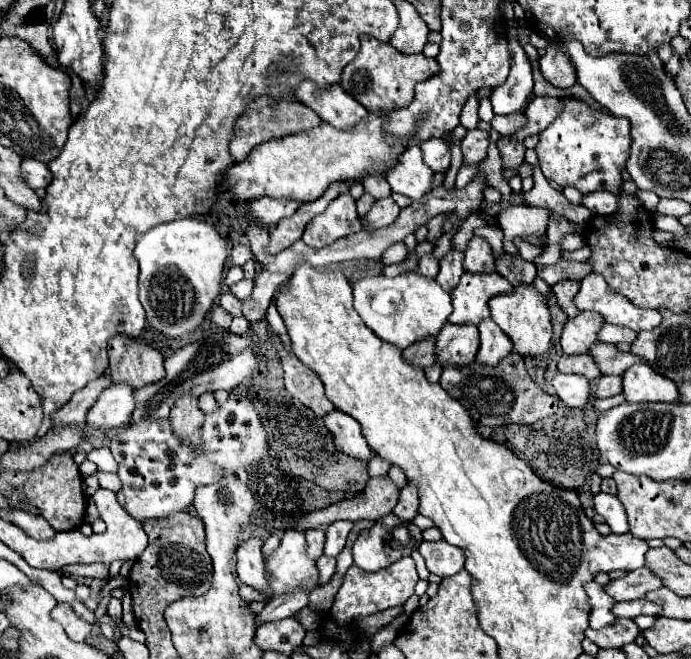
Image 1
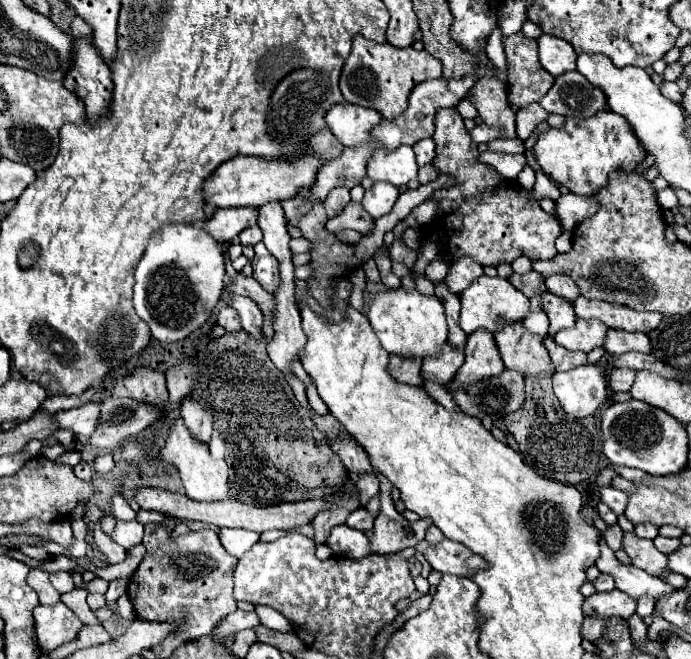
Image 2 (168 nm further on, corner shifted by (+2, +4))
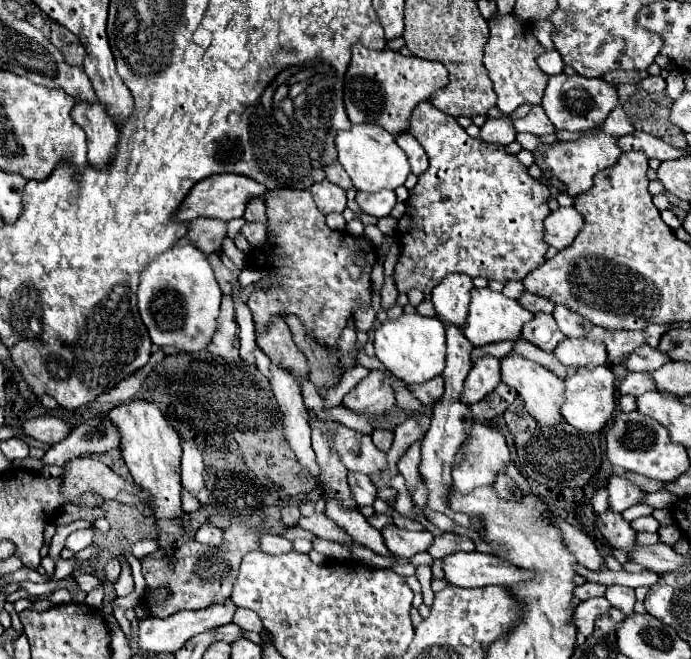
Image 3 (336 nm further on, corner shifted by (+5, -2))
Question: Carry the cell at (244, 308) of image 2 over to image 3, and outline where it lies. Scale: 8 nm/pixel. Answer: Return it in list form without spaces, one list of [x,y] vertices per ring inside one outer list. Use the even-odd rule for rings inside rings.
[[[255,350],[255,358],[257,358],[257,368],[259,368],[259,372],[265,374],[267,380],[271,380],[271,372],[269,372],[269,368],[271,368],[271,360],[269,360],[261,350]]]

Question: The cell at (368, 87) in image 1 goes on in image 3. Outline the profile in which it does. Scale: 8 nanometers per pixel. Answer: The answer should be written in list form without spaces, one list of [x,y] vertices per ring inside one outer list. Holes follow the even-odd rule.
[[[361,44],[353,46],[349,70],[345,74],[345,108],[353,124],[379,124],[389,134],[397,136],[409,128],[413,108],[429,100],[439,88],[449,84],[447,68],[441,62],[403,56],[389,48],[377,52]]]

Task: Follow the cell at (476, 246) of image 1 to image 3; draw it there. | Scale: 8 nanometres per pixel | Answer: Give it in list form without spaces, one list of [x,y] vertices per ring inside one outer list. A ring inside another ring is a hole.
[[[449,274],[449,278],[443,278],[443,282],[431,292],[437,318],[441,322],[463,328],[469,312],[471,288],[473,280],[467,274]]]

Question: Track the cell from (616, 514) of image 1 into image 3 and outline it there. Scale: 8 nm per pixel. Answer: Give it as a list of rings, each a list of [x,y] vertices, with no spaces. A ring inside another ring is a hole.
[[[623,474],[609,476],[609,506],[615,512],[623,512],[629,506],[639,504],[643,498],[645,498],[645,492],[631,480],[623,478]]]

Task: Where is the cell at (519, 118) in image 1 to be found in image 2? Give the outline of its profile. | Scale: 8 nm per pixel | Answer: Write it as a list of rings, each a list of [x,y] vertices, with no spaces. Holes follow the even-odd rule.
[[[528,104],[516,112],[516,128],[520,132],[520,140],[526,140],[532,130],[548,118],[548,112],[540,104]]]

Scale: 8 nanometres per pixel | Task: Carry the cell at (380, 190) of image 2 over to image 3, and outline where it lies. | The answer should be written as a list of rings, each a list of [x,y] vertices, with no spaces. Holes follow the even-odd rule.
[[[379,190],[379,192],[357,192],[357,204],[361,206],[361,210],[369,216],[375,218],[383,218],[389,216],[391,208],[395,206],[395,192],[393,190]]]

